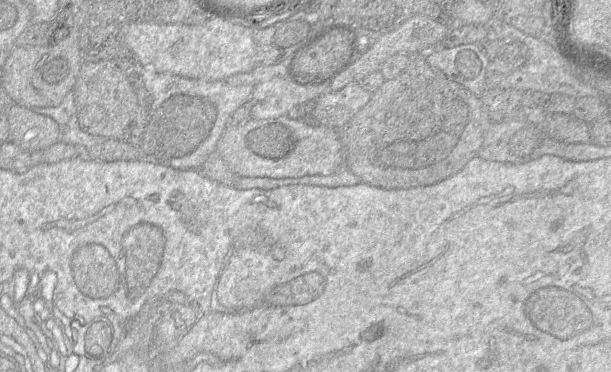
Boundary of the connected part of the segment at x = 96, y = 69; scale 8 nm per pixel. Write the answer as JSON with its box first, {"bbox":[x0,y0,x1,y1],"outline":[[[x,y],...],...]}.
{"bbox":[73,61,140,140],"outline":[[[113,61],[84,62],[73,91],[76,117],[84,132],[106,139],[123,140],[140,106],[127,75]]]}

